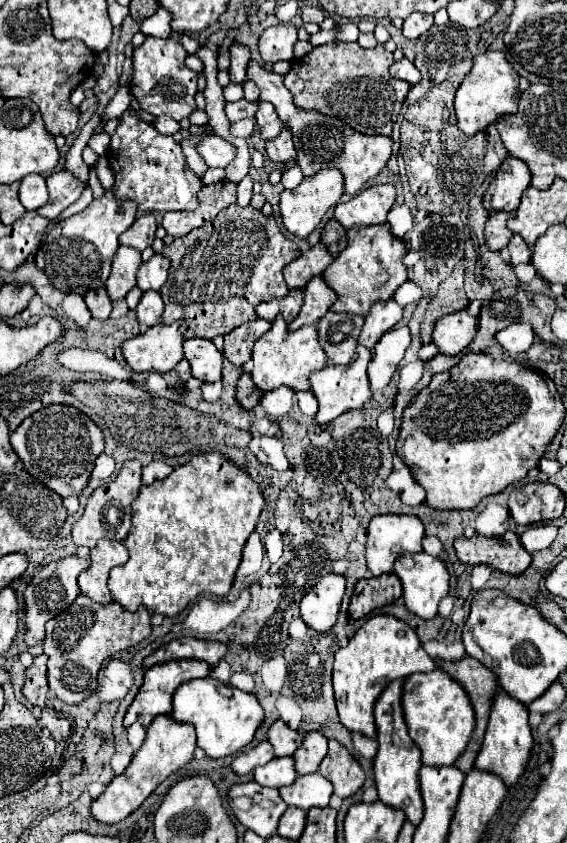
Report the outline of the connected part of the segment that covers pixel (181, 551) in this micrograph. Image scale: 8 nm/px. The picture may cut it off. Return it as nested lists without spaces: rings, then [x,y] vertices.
[[[209,452],[209,454],[197,454],[193,456],[187,464],[183,464],[181,468],[175,468],[165,480],[155,480],[151,486],[141,486],[139,490],[139,496],[137,500],[133,502],[133,528],[129,532],[129,536],[125,538],[125,548],[129,550],[129,560],[117,568],[111,570],[109,574],[109,592],[113,596],[113,600],[117,604],[121,604],[125,610],[129,612],[135,612],[139,606],[145,606],[149,612],[153,614],[161,614],[161,616],[177,616],[181,610],[185,610],[199,594],[215,594],[215,596],[227,596],[227,592],[231,590],[231,584],[235,580],[235,572],[237,572],[237,566],[241,562],[241,552],[243,552],[243,546],[249,538],[249,534],[255,530],[255,524],[257,524],[257,518],[261,514],[265,506],[265,500],[263,500],[263,494],[259,490],[259,484],[245,472],[241,470],[239,466],[231,464],[227,458],[223,458],[221,454],[217,452]]]

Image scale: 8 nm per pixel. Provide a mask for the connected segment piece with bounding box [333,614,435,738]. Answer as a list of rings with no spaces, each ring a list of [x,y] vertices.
[[[379,614],[371,616],[349,640],[347,646],[335,652],[333,666],[333,690],[335,704],[339,710],[339,720],[351,732],[361,732],[369,738],[375,738],[375,718],[373,704],[385,686],[397,678],[407,678],[409,672],[431,672],[435,670],[435,662],[423,650],[417,634],[395,616]]]

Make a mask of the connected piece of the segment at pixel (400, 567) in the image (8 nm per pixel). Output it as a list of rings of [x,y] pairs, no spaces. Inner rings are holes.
[[[405,552],[403,556],[399,556],[395,560],[393,572],[399,576],[399,580],[403,584],[405,606],[419,618],[425,618],[425,620],[433,618],[437,614],[437,606],[439,606],[441,598],[447,596],[447,592],[449,592],[449,572],[447,572],[445,564],[439,558],[433,558],[425,552],[419,552],[419,554]]]

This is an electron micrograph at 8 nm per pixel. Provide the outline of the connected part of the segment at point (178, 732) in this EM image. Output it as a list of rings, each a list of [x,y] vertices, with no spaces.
[[[157,716],[147,728],[147,736],[143,746],[133,754],[127,770],[111,780],[105,792],[91,802],[91,814],[101,824],[115,824],[135,812],[145,798],[173,772],[183,768],[195,752],[195,728],[191,724],[177,724],[169,716]]]

